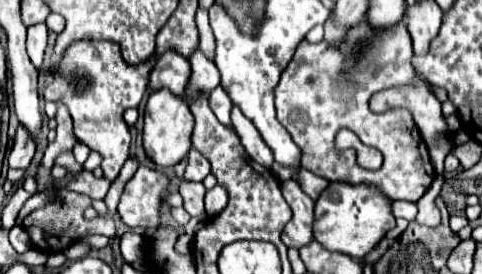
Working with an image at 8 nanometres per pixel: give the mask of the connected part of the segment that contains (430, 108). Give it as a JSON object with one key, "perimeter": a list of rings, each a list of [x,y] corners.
{"perimeter":[[[416,75],[410,85],[378,91],[370,99],[370,109],[374,109],[374,113],[384,113],[386,109],[392,109],[392,107],[410,109],[410,113],[428,145],[432,145],[440,137],[446,137],[450,143],[454,143],[454,139],[450,137],[450,129],[444,123],[440,101],[432,95],[432,91],[428,89],[426,81],[420,75]]]}

